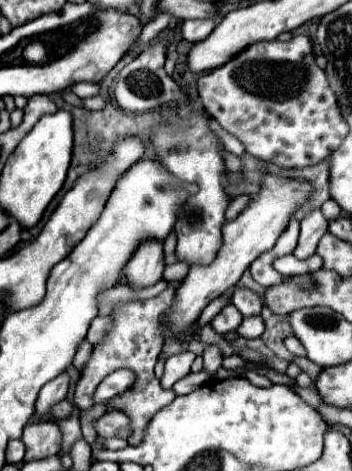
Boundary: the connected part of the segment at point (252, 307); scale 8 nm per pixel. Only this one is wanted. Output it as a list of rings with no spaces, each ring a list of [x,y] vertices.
[[[246,288],[236,290],[236,294],[232,296],[232,304],[242,312],[242,316],[258,316],[262,310],[262,300]]]

